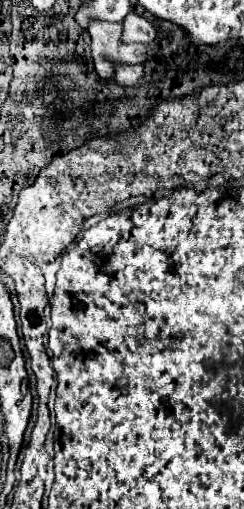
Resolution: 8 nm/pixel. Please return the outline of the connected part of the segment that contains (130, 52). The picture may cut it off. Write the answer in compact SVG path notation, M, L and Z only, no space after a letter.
M91 18L87 32L93 38L91 52L95 60L95 70L101 78L113 80L115 68L121 64L143 64L145 46L143 44L125 44L121 40L123 26Z

